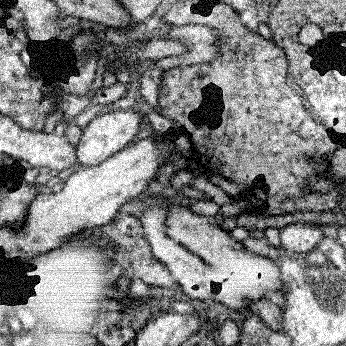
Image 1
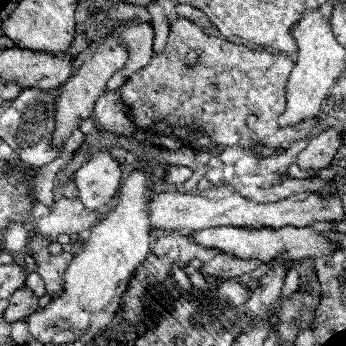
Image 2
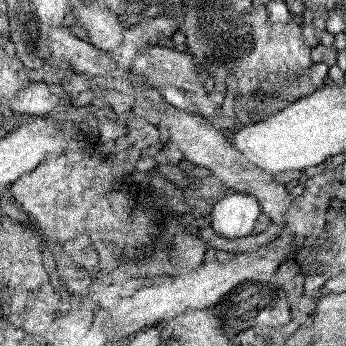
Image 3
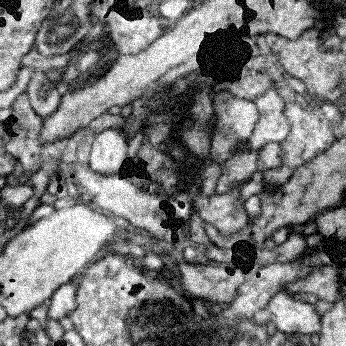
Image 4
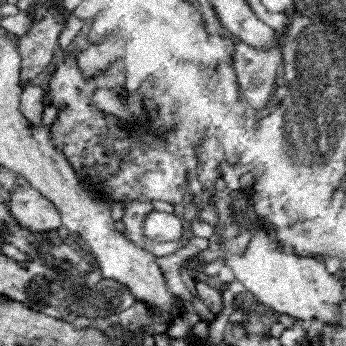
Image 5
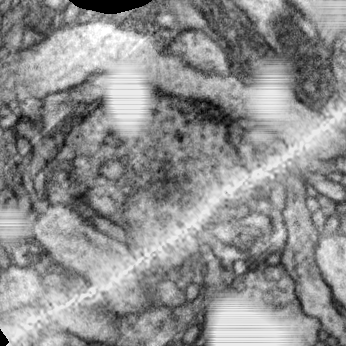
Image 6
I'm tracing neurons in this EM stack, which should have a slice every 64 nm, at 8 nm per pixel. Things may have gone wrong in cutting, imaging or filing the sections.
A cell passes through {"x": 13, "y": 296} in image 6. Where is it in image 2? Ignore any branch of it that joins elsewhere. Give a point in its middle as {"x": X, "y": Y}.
{"x": 322, "y": 149}

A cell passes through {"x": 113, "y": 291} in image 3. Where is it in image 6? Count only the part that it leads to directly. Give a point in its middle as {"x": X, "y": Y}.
{"x": 99, "y": 85}

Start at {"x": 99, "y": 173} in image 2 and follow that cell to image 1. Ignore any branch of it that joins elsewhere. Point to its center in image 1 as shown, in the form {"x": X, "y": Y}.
{"x": 106, "y": 134}

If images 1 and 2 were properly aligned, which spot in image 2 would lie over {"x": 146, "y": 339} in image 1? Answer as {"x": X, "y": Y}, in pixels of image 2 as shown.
{"x": 240, "y": 327}

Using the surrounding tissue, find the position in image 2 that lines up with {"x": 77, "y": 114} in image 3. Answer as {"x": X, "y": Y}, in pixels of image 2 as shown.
{"x": 285, "y": 159}

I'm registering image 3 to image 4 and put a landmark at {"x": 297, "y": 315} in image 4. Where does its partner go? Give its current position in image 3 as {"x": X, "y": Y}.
{"x": 85, "y": 17}

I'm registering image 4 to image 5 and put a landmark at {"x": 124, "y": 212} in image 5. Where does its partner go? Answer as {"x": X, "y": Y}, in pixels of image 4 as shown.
{"x": 126, "y": 120}

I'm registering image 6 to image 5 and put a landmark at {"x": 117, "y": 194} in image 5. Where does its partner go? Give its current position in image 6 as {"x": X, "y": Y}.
{"x": 221, "y": 132}

